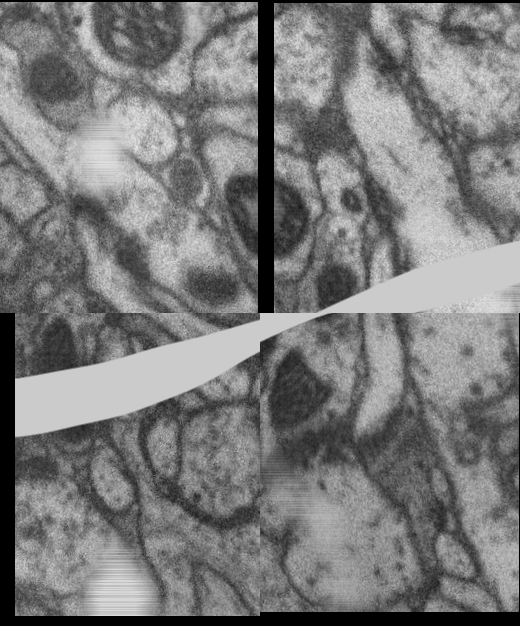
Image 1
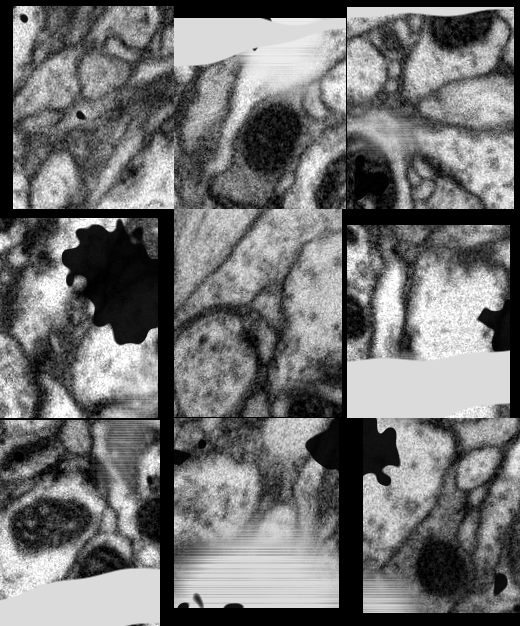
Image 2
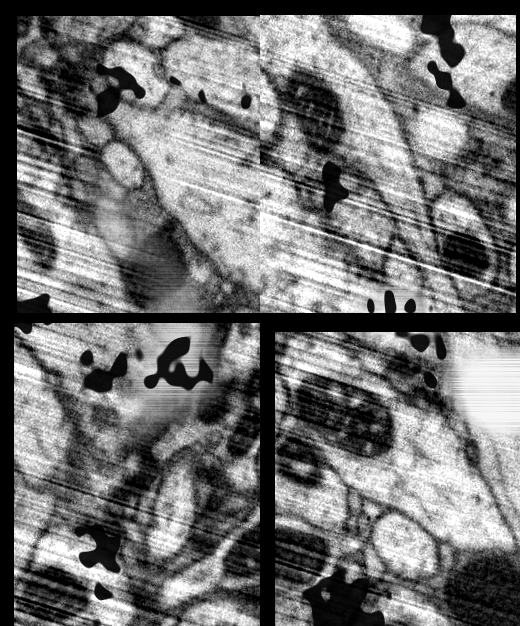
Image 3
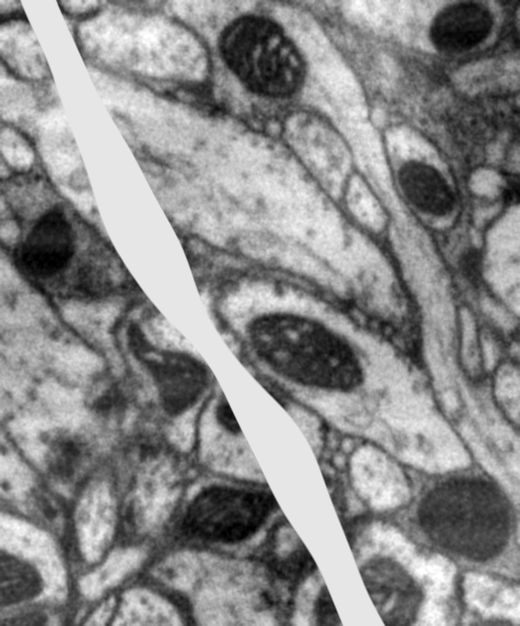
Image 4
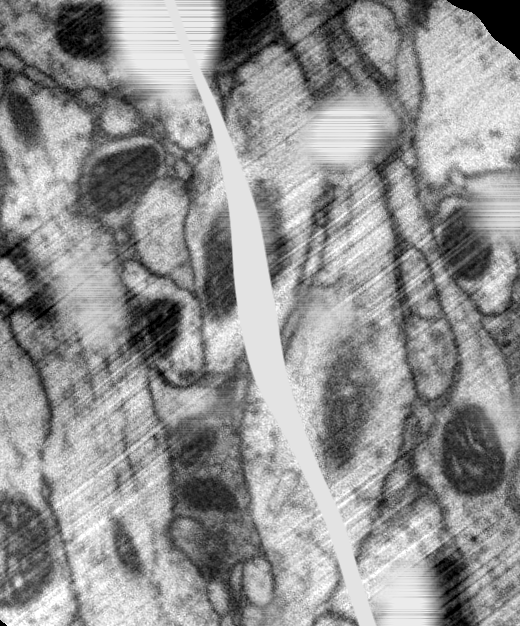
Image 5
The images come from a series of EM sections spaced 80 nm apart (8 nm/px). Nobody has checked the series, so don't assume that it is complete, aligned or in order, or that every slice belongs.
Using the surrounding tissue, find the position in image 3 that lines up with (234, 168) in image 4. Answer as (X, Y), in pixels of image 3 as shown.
(272, 219)

